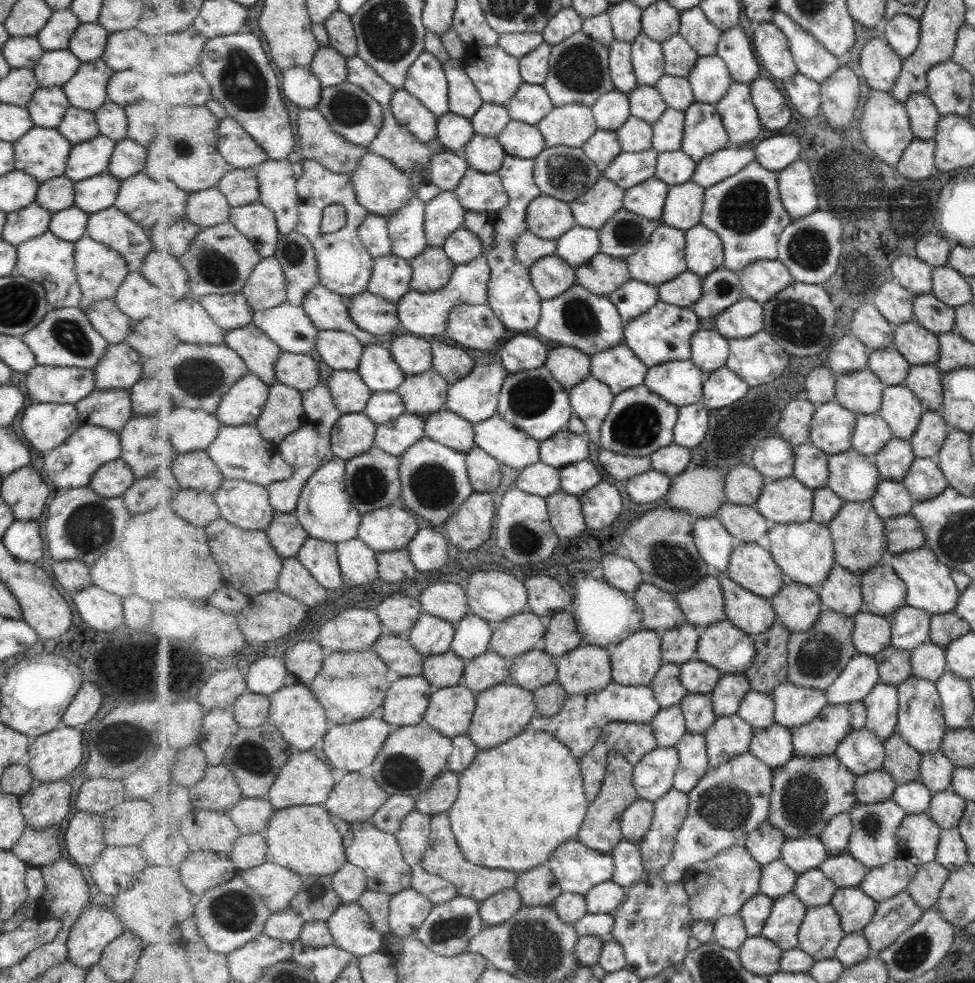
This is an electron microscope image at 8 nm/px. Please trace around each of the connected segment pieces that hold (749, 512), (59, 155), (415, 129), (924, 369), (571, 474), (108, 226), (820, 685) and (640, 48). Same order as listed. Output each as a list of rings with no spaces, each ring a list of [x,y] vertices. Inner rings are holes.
[[[726,502],[717,517],[725,529],[741,542],[756,543],[761,536],[768,534],[771,526],[764,513],[747,504]]]
[[[33,126],[23,136],[12,142],[14,170],[32,176],[38,183],[64,176],[70,147],[69,141],[65,140],[57,130]]]
[[[399,89],[392,98],[392,113],[405,128],[408,128],[422,143],[438,138],[438,117],[413,93]]]
[[[935,363],[912,365],[908,379],[903,384],[920,397],[925,410],[941,411],[944,406],[943,372]]]
[[[590,459],[561,467],[561,490],[572,495],[584,495],[603,480],[599,468]]]
[[[114,206],[88,215],[85,235],[123,258],[128,272],[138,272],[145,256],[152,251],[143,229]]]
[[[824,607],[820,618],[807,632],[792,633],[788,642],[789,676],[792,683],[824,691],[835,682],[845,670],[849,661],[859,654],[854,644],[856,621],[853,616],[844,615]]]
[[[644,33],[632,45],[632,63],[640,84],[656,86],[666,73],[664,45]]]

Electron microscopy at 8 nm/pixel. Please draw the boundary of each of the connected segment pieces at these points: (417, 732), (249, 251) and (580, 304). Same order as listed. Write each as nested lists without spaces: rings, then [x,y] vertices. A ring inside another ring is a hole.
[[[426,721],[414,726],[398,727],[393,735],[388,737],[383,750],[377,755],[370,773],[390,795],[405,794],[418,798],[433,787],[433,782],[448,767],[452,753],[452,738],[444,736]]]
[[[224,223],[202,229],[192,247],[179,260],[190,276],[191,297],[198,299],[201,296],[242,293],[262,257],[256,246],[240,229],[233,224]]]
[[[576,282],[564,295],[543,300],[542,317],[536,332],[547,340],[581,349],[592,357],[622,344],[625,325],[619,309],[609,296],[590,292]]]

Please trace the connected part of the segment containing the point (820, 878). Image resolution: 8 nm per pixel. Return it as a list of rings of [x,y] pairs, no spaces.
[[[820,868],[798,875],[793,893],[804,901],[808,908],[832,904],[838,886]]]

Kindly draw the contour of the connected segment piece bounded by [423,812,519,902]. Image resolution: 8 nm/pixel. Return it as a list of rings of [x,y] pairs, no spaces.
[[[448,812],[432,815],[431,838],[431,847],[424,854],[424,867],[429,872],[452,881],[461,896],[467,896],[482,902],[505,889],[515,888],[519,879],[518,873],[503,868],[487,868],[479,864],[473,864],[464,857],[465,854],[457,843],[456,833],[453,832],[452,820]]]

